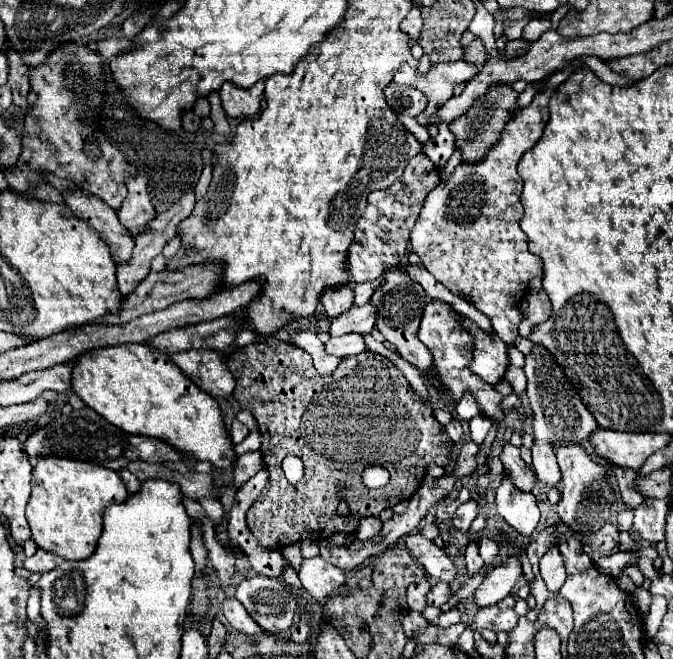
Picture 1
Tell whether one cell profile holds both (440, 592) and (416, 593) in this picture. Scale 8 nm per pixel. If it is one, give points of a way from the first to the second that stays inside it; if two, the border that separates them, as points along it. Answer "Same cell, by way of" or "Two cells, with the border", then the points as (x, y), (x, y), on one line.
Two cells, with the border (427, 605), (426, 596), (427, 593), (431, 590), (432, 583)

